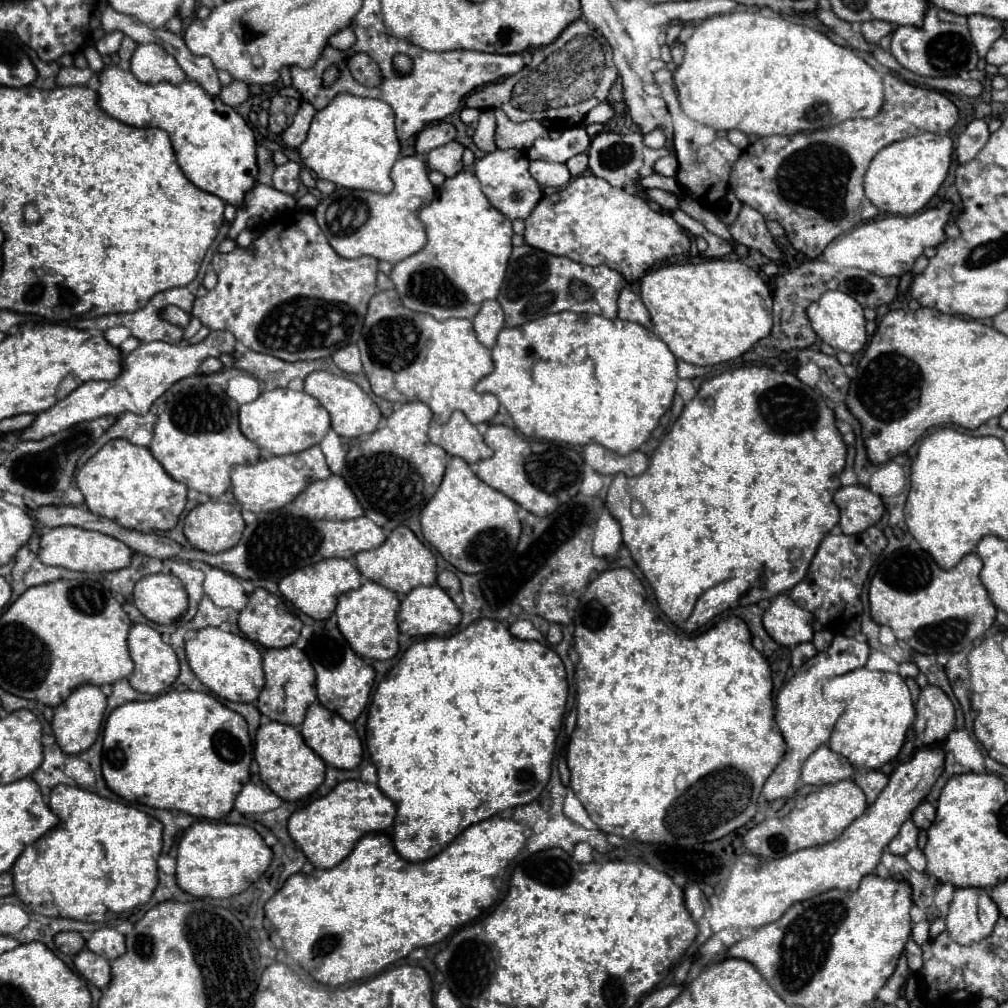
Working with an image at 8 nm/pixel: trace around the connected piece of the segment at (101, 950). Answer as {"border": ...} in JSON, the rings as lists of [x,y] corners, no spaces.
{"border":[[[101,927],[87,939],[85,947],[107,961],[113,961],[125,953],[125,937],[113,927]]]}

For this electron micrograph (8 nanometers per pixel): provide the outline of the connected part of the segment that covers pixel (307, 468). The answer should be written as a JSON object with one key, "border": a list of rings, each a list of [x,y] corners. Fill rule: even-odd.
{"border":[[[319,445],[309,447],[301,453],[293,455],[281,455],[281,457],[271,457],[271,459],[261,459],[253,465],[237,465],[231,471],[231,489],[241,505],[241,509],[253,511],[253,513],[263,513],[263,511],[277,511],[283,505],[291,503],[309,483],[317,479],[327,479],[331,475],[325,455],[321,453]]]}

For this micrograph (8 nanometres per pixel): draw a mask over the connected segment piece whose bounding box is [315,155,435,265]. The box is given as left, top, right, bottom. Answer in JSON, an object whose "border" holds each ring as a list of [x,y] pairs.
{"border":[[[401,157],[391,169],[391,179],[395,183],[391,193],[381,195],[339,187],[335,189],[335,193],[327,195],[315,209],[317,223],[329,239],[331,247],[341,257],[359,259],[363,255],[371,255],[379,261],[389,261],[395,265],[405,257],[421,251],[427,243],[425,225],[419,219],[421,207],[433,201],[435,191],[427,175],[427,165],[419,157]]]}

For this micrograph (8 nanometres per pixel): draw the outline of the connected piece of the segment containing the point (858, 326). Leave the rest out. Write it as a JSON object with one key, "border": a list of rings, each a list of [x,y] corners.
{"border":[[[827,291],[821,295],[817,301],[813,301],[807,307],[807,317],[811,321],[811,327],[815,329],[817,337],[831,345],[837,351],[847,351],[847,353],[857,353],[865,347],[867,343],[867,333],[865,333],[865,317],[863,317],[863,307],[847,293],[843,291]]]}

